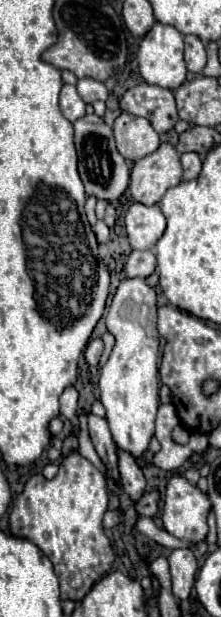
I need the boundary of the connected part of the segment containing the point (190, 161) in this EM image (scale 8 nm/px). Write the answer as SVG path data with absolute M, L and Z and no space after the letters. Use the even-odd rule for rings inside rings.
M193 152L181 154L181 166L183 166L183 180L193 180L201 172L201 160Z

